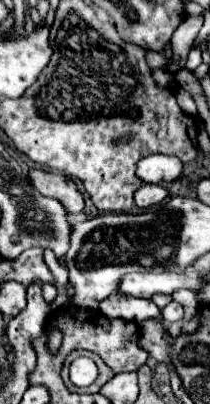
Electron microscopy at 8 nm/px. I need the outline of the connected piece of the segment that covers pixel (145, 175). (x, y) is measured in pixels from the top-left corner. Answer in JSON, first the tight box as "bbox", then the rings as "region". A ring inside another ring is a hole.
{"bbox":[137,155,183,183],"region":[[[147,155],[137,161],[137,175],[143,183],[171,183],[183,171],[183,163],[171,155]]]}

